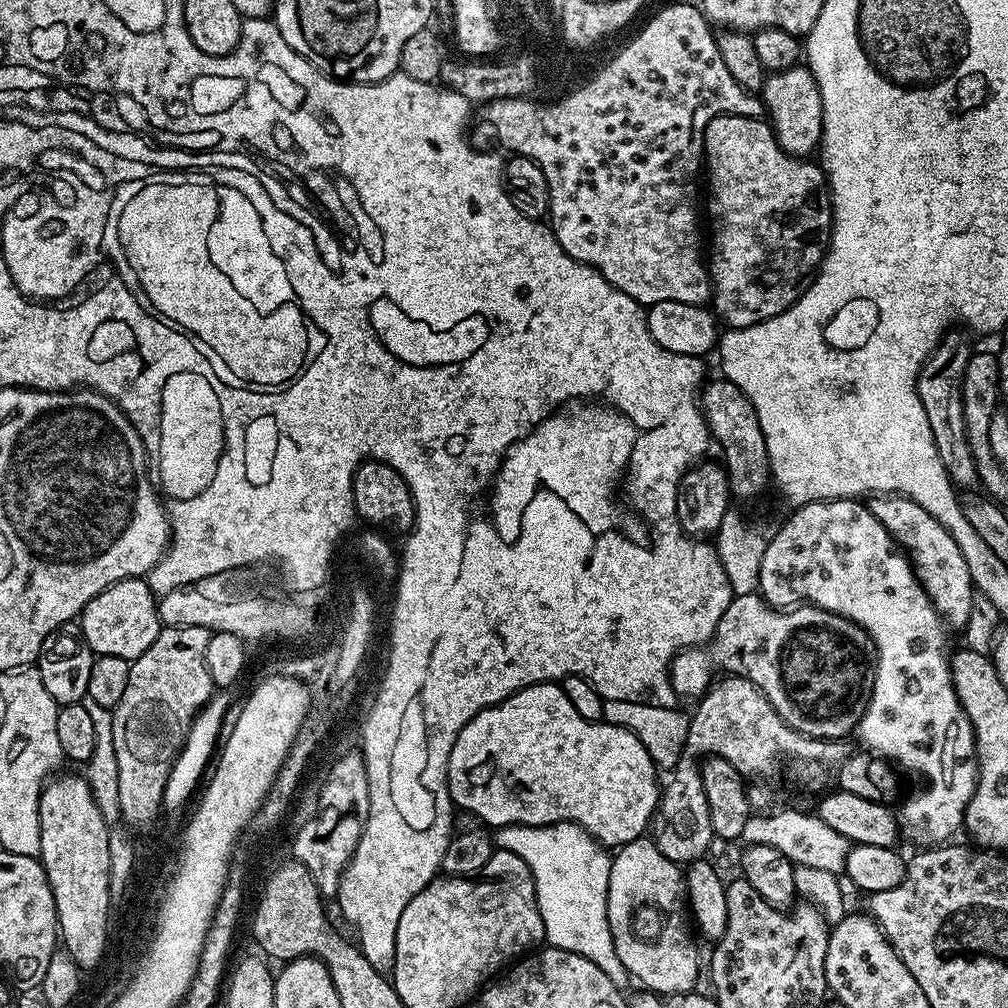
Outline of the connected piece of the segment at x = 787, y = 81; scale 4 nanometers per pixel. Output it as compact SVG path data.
M799 63L781 72L767 73L764 77L762 99L770 117L772 133L776 135L782 150L792 156L811 157L819 149L820 140L824 136L822 94L812 71Z

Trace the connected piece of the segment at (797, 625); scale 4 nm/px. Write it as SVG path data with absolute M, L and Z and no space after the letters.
M759 594L733 595L726 610L720 614L720 621L711 640L712 656L703 652L703 647L697 646L685 648L672 659L672 665L668 667L668 677L677 697L696 698L701 695L700 676L707 674L708 663L713 660L725 668L725 673L745 676L750 682L754 682L754 686L758 686L762 694L766 694L770 706L774 706L782 722L798 734L815 740L843 741L851 732L853 735L857 731L864 711L868 709L868 700L872 697L878 655L876 645L872 643L871 636L862 625L833 612L815 608L812 604L781 610L771 608Z

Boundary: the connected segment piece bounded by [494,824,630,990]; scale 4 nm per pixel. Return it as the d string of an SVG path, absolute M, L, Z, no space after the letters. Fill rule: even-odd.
M509 824L507 828L499 829L494 836L494 844L497 849L505 848L530 866L534 874L534 886L536 887L536 901L542 914L544 923L544 939L551 947L570 950L574 954L582 954L582 958L590 958L610 982L614 982L617 988L627 989L630 977L626 966L618 958L614 950L612 935L608 929L608 883L610 882L610 866L612 856L609 849L598 843L596 839L577 824L546 824L542 828L528 828L525 824Z

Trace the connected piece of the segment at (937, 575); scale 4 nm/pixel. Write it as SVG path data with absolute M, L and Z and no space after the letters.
M880 494L871 501L870 507L874 518L886 526L892 539L910 557L916 577L940 613L941 620L949 629L962 630L970 618L974 589L970 570L966 570L966 558L962 558L962 550L958 550L958 542L950 538L950 530L946 530L934 514L926 514L918 502L909 500L907 496Z

